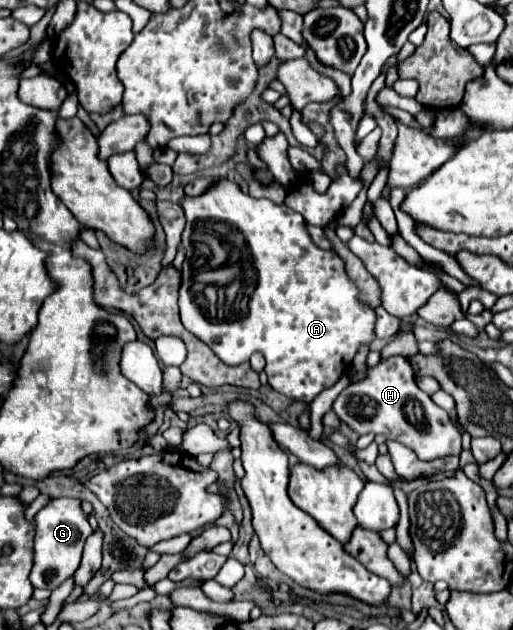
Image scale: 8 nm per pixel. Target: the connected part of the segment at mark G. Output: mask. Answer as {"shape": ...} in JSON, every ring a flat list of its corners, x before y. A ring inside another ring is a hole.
{"shape":[[52,498,36,516,34,516,34,566,32,566,32,586,34,588,46,588,54,590,64,580,68,580,82,556,82,546,86,538,92,534,92,528,86,520,86,514,82,512,82,500,80,498]]}

